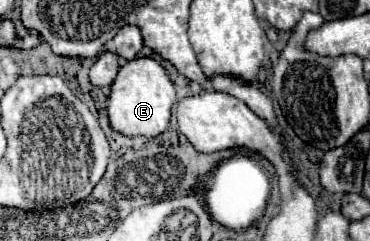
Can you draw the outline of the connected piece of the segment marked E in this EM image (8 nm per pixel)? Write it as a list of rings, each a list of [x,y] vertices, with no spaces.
[[[152,57],[126,61],[120,67],[118,77],[114,79],[110,95],[108,95],[110,127],[112,131],[122,133],[126,137],[136,137],[136,135],[158,137],[168,129],[170,109],[174,101],[176,101],[174,83],[170,81],[168,73],[158,61],[154,61]]]

